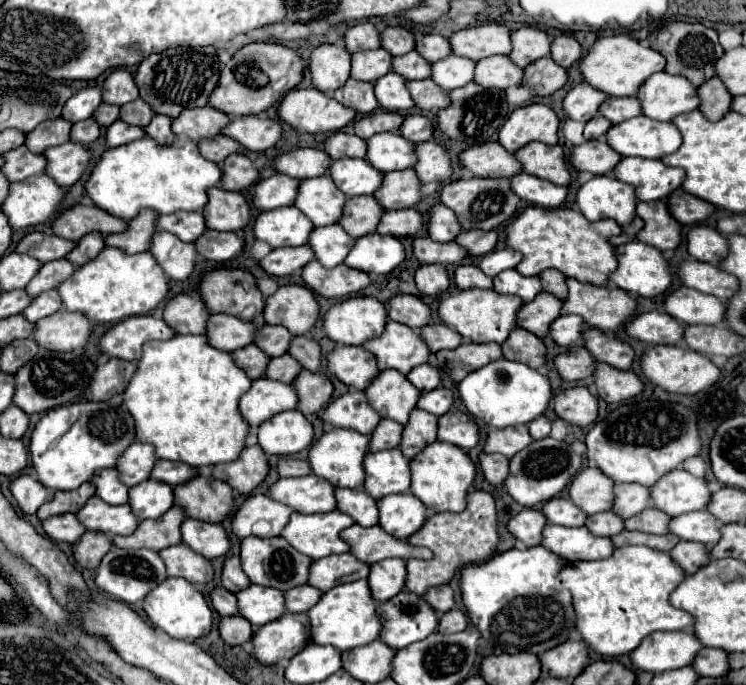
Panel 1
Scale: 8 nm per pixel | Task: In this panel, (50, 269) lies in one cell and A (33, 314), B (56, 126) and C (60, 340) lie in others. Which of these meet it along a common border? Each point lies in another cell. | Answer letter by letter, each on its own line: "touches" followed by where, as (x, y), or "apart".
A: touches (43, 292)
B: apart
C: apart

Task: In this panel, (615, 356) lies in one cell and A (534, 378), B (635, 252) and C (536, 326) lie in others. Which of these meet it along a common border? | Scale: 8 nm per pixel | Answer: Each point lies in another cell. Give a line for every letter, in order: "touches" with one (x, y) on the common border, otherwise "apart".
A: apart
B: apart
C: apart

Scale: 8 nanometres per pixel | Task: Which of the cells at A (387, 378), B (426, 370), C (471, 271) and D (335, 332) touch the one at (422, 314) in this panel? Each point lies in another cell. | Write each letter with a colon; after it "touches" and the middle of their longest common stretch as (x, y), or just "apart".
A: apart
B: apart
C: apart
D: touches (386, 310)

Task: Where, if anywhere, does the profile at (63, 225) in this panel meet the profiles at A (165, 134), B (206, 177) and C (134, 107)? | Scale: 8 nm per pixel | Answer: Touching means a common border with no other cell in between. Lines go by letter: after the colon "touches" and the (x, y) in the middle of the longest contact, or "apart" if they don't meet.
A: apart
B: touches (110, 214)
C: apart

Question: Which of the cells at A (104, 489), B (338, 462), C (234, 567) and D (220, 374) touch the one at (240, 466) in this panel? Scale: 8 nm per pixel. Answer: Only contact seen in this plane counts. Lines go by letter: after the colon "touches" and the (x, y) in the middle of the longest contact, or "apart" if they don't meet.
A: apart
B: apart
C: apart
D: touches (231, 460)

